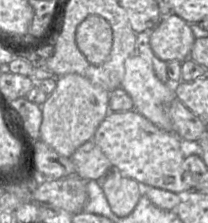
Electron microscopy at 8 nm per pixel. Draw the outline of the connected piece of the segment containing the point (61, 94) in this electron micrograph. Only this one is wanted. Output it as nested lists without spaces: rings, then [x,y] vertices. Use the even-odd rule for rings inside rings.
[[[78,74],[56,77],[57,85],[41,106],[40,140],[64,157],[71,157],[94,134],[109,113],[109,93]]]

